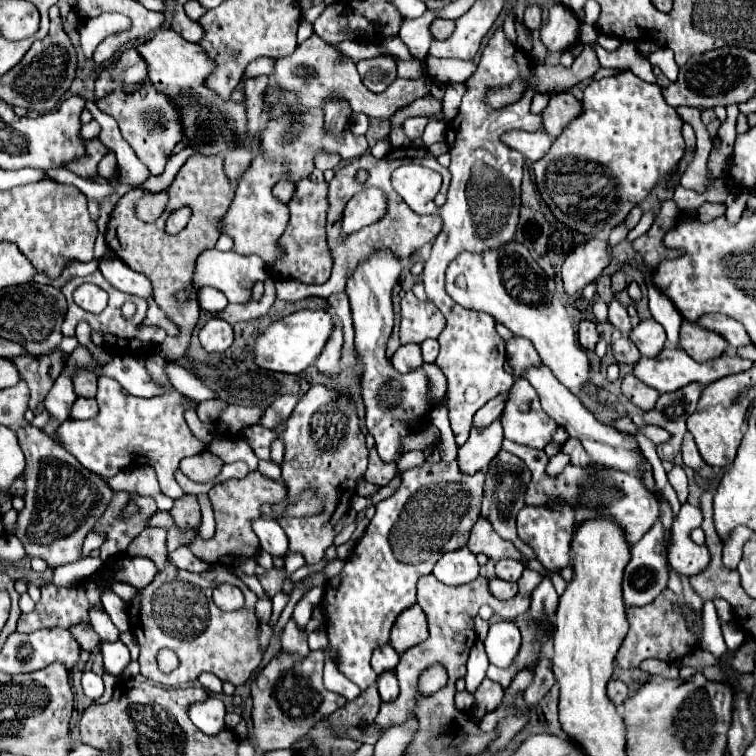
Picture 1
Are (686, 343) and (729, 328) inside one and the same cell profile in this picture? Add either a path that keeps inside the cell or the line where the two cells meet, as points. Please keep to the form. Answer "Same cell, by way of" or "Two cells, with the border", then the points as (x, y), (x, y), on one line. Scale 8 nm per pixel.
Two cells, with the border (694, 322), (694, 324), (703, 327), (703, 329), (708, 329), (722, 335), (729, 342), (731, 350)

